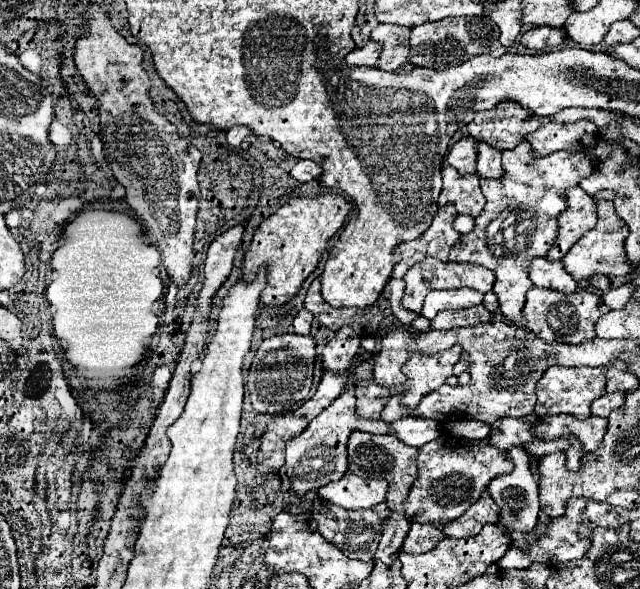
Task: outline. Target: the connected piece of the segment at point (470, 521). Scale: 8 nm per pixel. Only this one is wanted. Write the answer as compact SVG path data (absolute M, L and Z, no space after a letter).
M483 491L483 497L475 505L467 509L459 519L447 525L447 535L449 537L473 537L481 531L485 523L497 523L499 521L499 507L491 499L487 491Z

